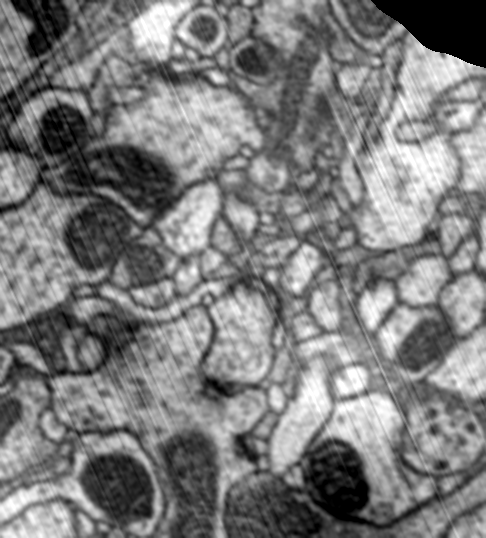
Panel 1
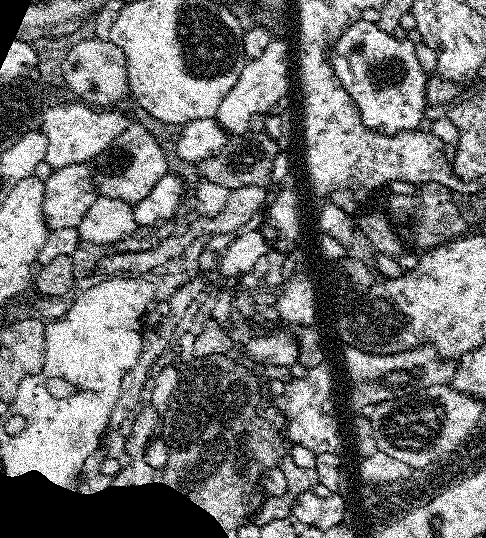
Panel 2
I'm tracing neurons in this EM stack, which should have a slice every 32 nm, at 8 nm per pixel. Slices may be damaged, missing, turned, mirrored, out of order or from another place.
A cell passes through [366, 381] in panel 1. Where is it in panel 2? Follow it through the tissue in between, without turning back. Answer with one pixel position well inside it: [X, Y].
[200, 138]

